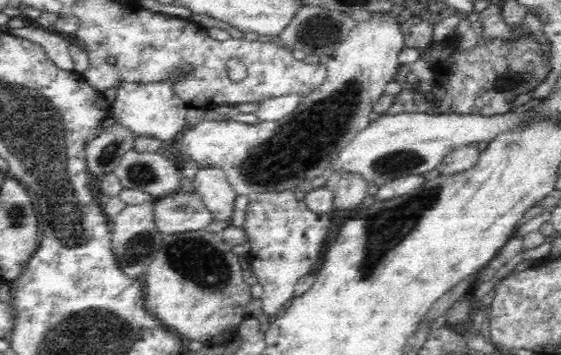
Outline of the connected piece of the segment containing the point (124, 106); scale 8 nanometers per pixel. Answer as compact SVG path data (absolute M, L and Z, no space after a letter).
M150 80L150 82L125 82L111 93L114 103L110 106L116 119L133 128L138 134L151 134L165 141L179 136L185 124L186 112L191 106L182 100L170 81Z

